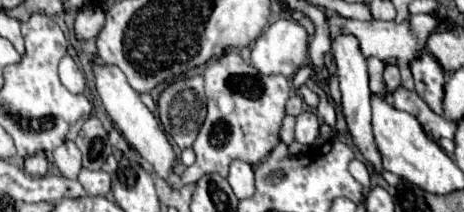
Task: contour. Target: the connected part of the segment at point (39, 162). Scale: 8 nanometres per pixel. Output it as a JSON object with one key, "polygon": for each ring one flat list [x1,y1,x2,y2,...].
{"polygon":[[37,153,37,155,31,155,29,159,25,159,23,169,25,169,25,173,29,173,33,177,43,177,49,171,49,161,43,153]]}

